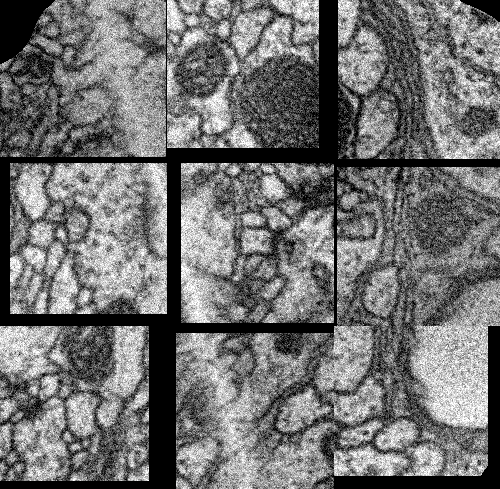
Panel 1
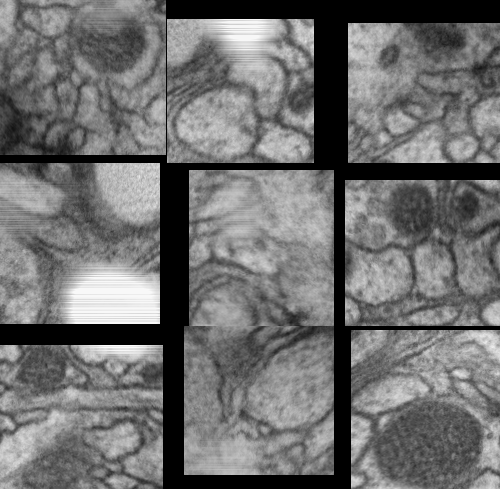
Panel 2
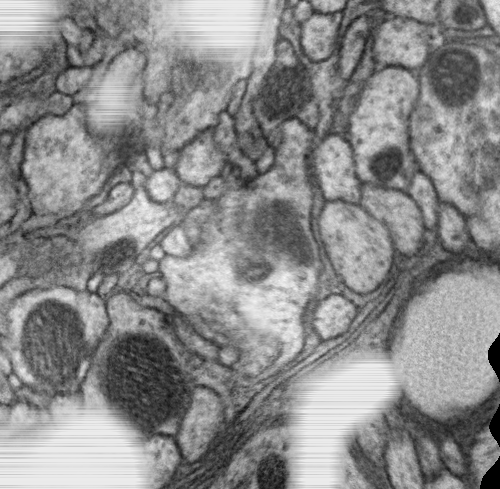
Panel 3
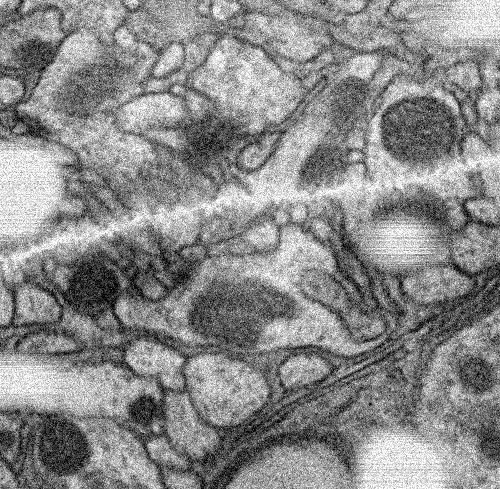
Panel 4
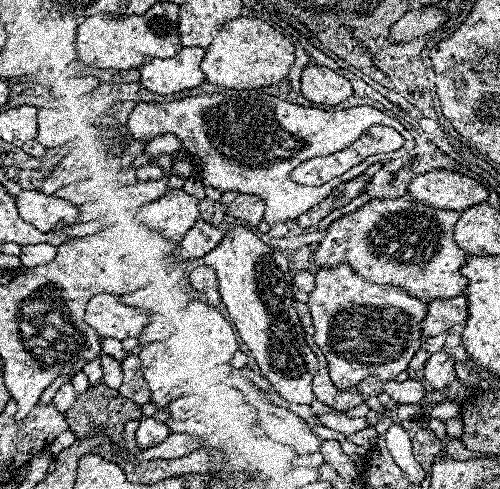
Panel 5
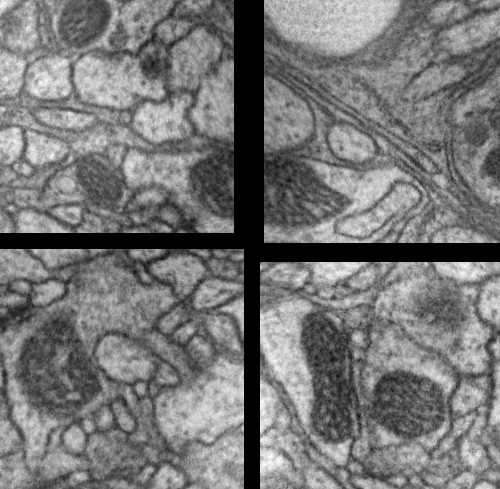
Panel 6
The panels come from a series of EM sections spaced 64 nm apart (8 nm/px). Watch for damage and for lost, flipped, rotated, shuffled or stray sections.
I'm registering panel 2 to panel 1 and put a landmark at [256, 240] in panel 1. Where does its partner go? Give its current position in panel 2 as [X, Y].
[395, 119]

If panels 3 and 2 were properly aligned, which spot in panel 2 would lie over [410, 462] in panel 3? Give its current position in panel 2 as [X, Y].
[50, 193]

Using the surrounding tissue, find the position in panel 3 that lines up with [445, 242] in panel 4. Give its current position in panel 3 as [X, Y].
[152, 425]

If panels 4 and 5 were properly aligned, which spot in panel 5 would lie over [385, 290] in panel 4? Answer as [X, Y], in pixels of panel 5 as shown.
[393, 176]

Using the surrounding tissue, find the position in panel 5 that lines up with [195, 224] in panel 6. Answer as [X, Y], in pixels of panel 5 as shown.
[203, 174]

